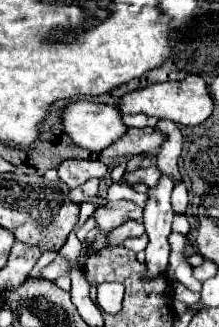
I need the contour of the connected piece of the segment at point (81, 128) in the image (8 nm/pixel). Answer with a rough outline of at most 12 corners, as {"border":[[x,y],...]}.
{"border":[[69,103],[63,131],[77,147],[103,151],[127,127],[113,105]]}

